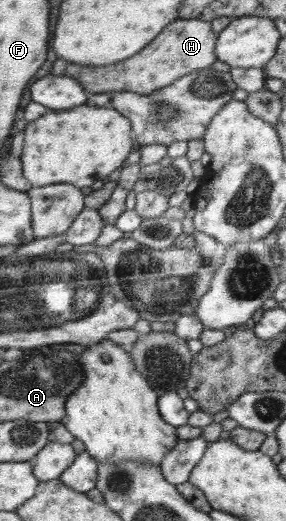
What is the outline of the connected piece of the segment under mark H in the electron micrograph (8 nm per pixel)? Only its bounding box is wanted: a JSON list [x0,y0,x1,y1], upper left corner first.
[67,19,219,95]

